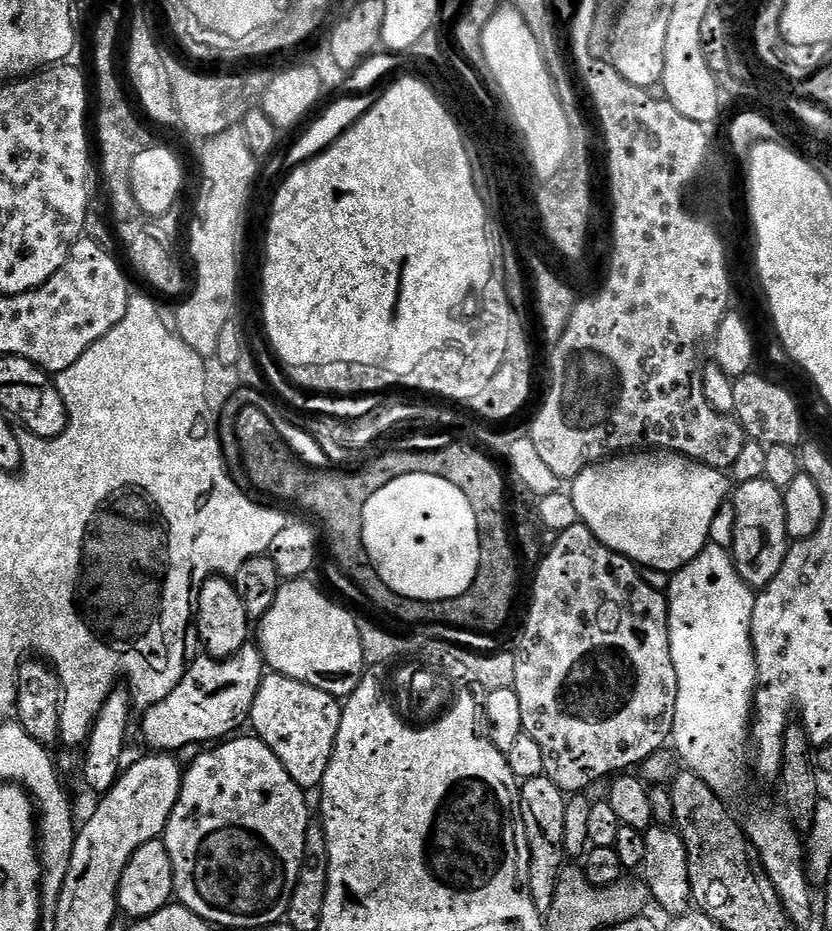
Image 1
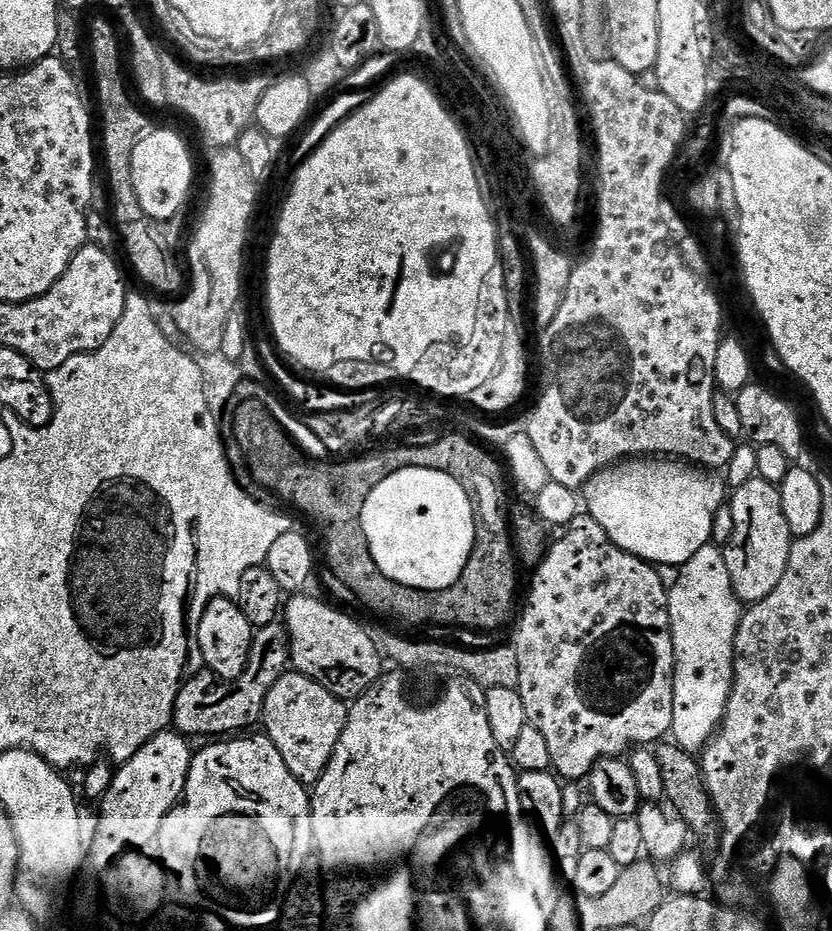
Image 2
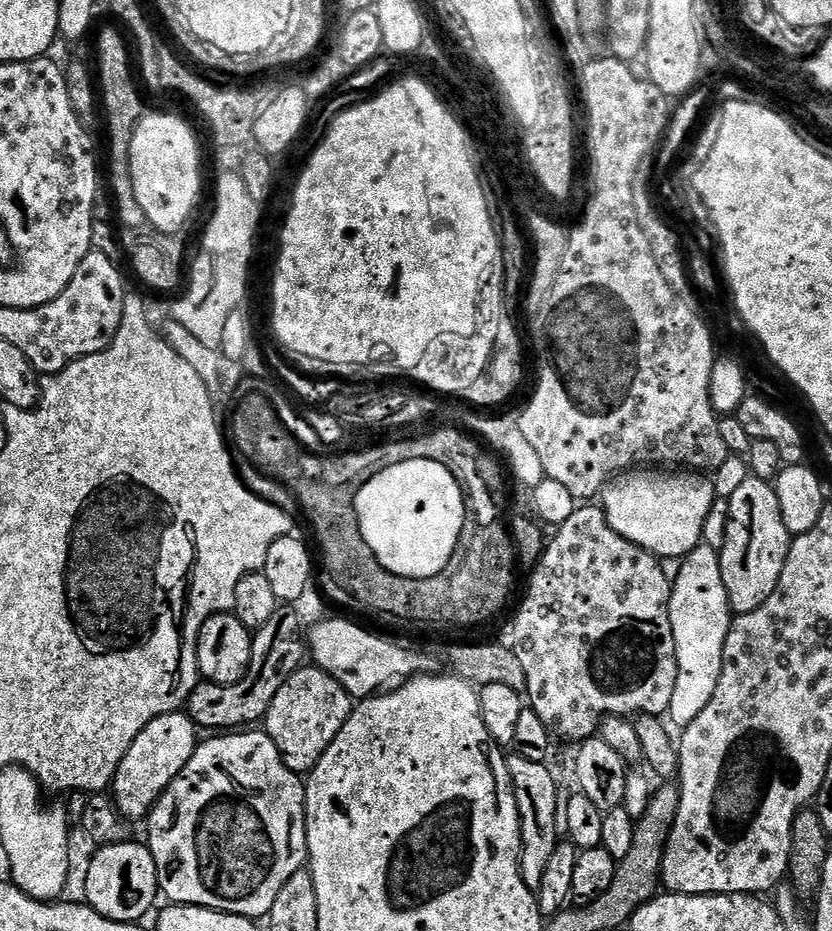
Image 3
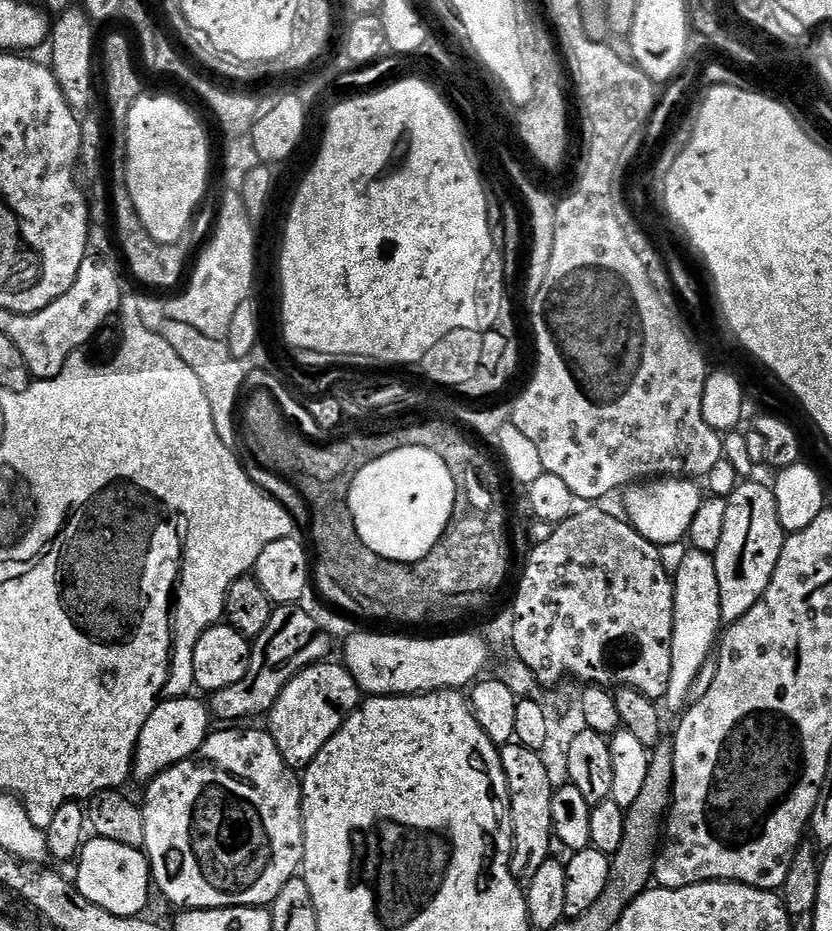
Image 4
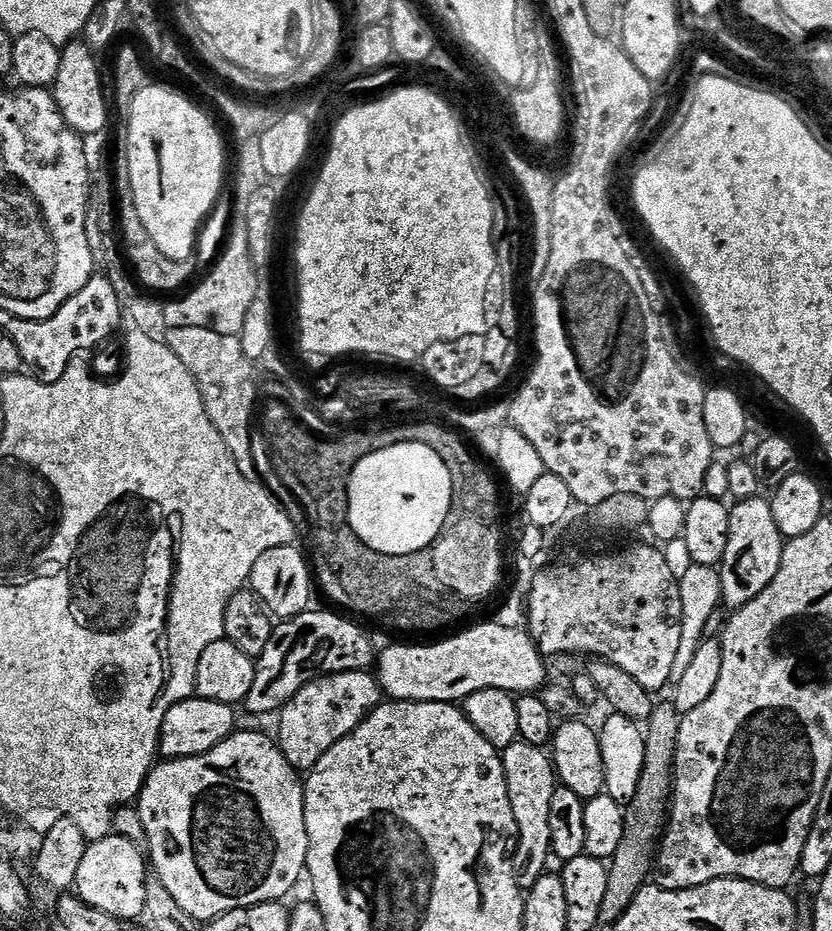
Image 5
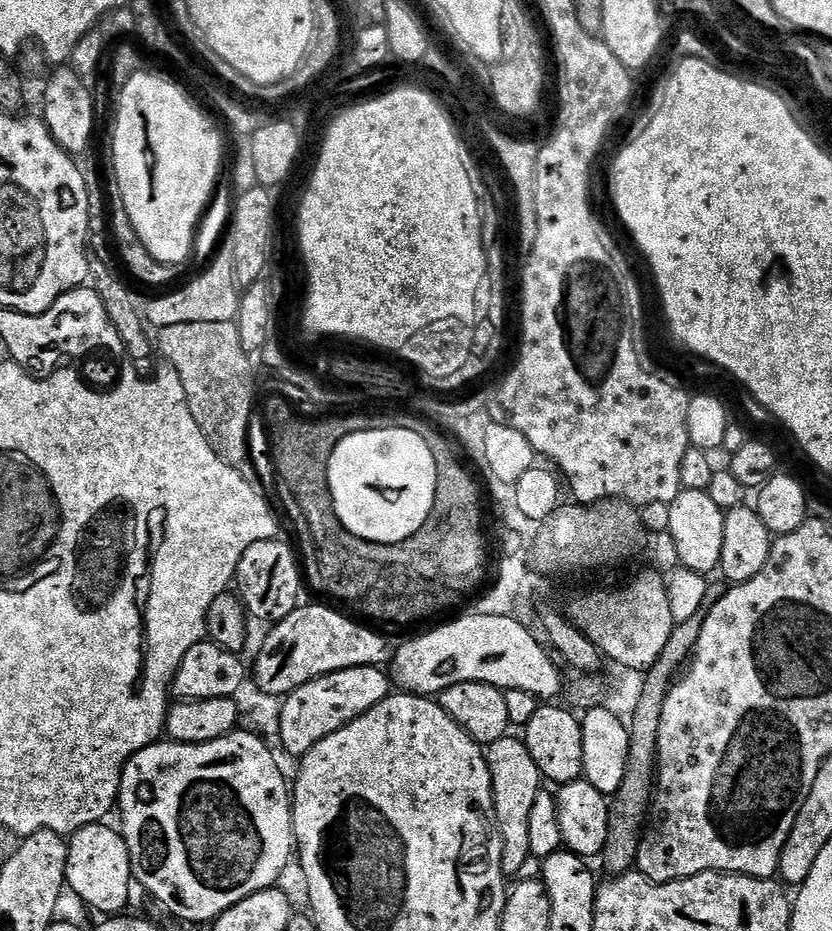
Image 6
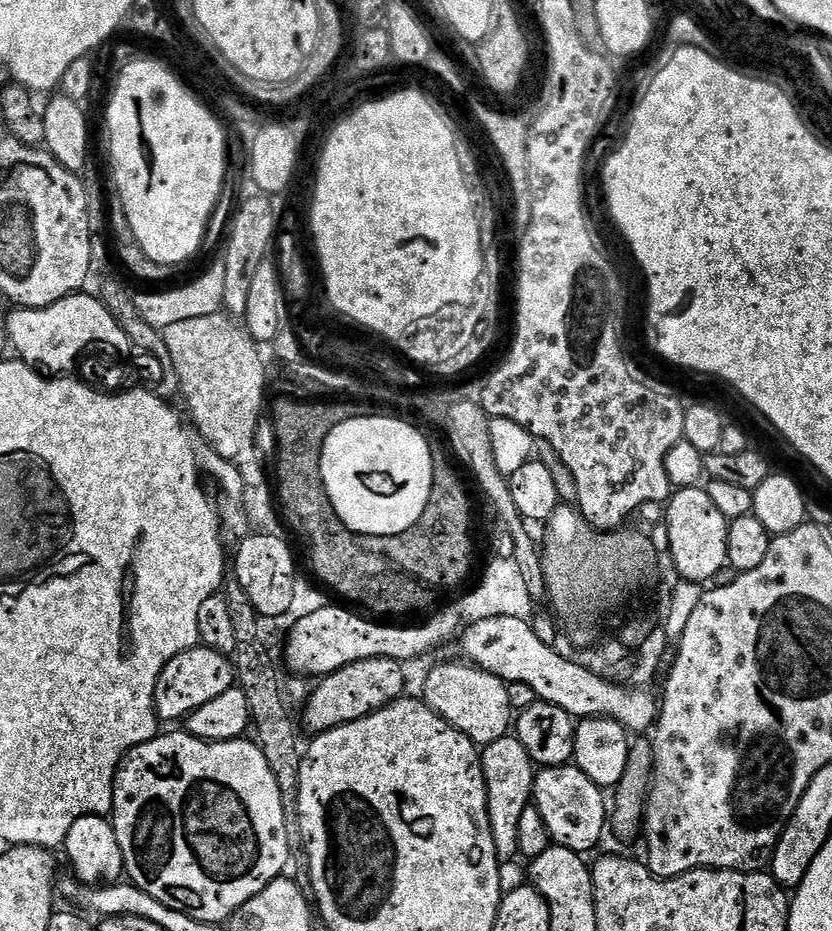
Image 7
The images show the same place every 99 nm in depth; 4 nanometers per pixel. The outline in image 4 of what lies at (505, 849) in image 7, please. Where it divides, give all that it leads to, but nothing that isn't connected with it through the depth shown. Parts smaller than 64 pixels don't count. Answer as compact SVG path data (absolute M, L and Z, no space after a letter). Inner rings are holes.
M518 743L500 748L502 770L508 779L508 797L512 807L512 866L514 878L527 882L553 855L552 794L549 775L542 764L539 752Z

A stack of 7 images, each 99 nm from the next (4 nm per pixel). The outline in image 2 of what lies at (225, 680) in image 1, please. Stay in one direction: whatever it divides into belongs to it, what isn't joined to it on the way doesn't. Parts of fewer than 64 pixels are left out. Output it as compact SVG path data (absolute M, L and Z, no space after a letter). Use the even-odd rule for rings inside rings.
M277 622L265 628L255 629L252 645L250 646L250 658L246 662L246 670L238 679L231 682L222 682L211 672L201 670L184 681L182 690L176 699L176 705L172 710L172 724L175 731L185 738L193 738L192 736L224 738L229 734L239 733L236 732L239 728L250 727L255 720L257 723L264 715L264 699L266 694L270 692L270 686L274 686L274 682L278 682L278 678L284 675L289 664L288 630L283 623Z

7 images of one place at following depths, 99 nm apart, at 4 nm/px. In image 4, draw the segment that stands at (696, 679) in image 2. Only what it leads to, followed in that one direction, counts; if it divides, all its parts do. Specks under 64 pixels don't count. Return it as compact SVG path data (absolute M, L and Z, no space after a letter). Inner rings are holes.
M688 550L688 553L681 558L680 565L674 568L674 587L676 593L674 594L672 665L670 686L666 690L663 703L668 704L670 711L679 713L689 703L688 695L691 694L692 687L695 686L696 679L699 678L700 671L708 660L708 655L711 652L713 655L722 632L715 559L709 553Z

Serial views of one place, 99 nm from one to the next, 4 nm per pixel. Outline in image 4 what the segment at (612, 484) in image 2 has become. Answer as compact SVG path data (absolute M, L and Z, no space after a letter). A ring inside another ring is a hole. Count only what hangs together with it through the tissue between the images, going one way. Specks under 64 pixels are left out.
M652 478L647 482L637 482L623 489L624 512L629 524L646 539L657 546L676 544L687 537L694 522L694 514L702 499L702 493L692 478Z

